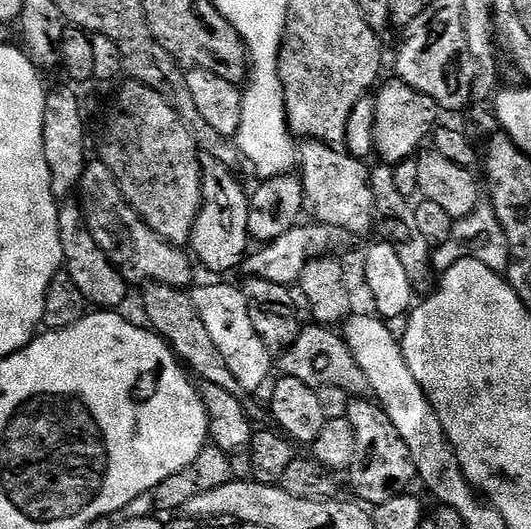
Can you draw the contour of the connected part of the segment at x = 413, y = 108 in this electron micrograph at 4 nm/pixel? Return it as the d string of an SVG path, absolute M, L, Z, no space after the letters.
M390 78L390 83L382 82L376 88L373 104L375 105L375 125L373 126L376 158L382 164L396 165L404 159L412 159L422 150L421 142L428 140L438 126L439 108L436 101L411 89L400 79Z

